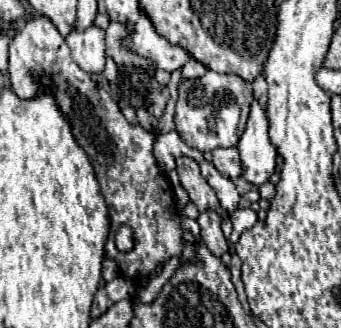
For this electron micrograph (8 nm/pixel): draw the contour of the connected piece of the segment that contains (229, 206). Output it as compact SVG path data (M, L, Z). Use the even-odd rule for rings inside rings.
M202 161L200 163L200 169L202 169L202 175L206 177L206 181L210 183L210 187L216 191L216 197L220 201L220 207L230 215L234 209L238 209L238 203L240 203L240 193L236 189L236 185L220 175L220 171L212 165L212 161Z

